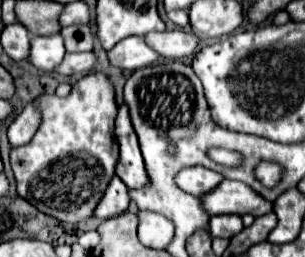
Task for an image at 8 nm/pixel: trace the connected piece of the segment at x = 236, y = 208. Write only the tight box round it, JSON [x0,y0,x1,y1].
[201,179,273,217]

